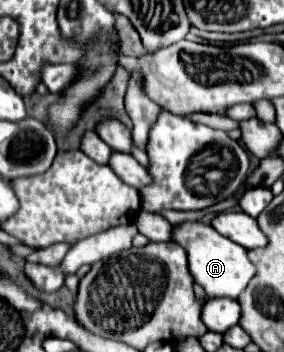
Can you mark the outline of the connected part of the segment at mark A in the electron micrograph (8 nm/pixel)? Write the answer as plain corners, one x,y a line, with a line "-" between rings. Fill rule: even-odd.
183,222
173,228
173,240
187,250
189,272
193,274
195,282
205,288
209,298
219,298
219,296
239,298
239,294
247,288
247,282
257,272
255,264
251,264
251,260
247,258
247,248
221,236
217,230
213,230
207,224

